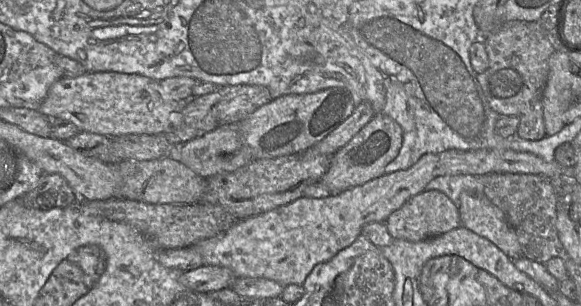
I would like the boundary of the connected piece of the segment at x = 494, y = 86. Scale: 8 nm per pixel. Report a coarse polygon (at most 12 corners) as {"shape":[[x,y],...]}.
{"shape":[[537,22],[480,37],[477,81],[516,135],[546,136],[542,96],[555,51]]}

